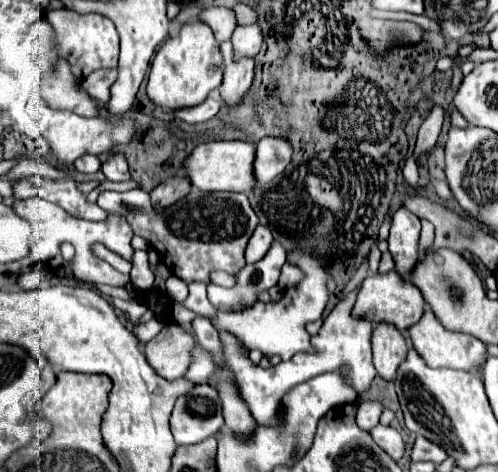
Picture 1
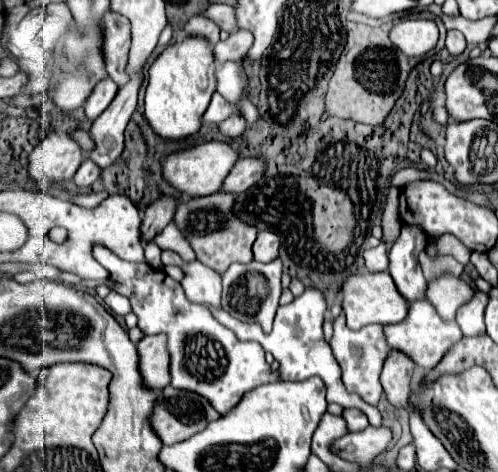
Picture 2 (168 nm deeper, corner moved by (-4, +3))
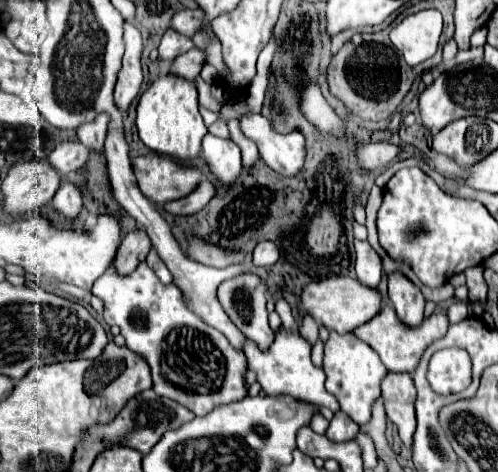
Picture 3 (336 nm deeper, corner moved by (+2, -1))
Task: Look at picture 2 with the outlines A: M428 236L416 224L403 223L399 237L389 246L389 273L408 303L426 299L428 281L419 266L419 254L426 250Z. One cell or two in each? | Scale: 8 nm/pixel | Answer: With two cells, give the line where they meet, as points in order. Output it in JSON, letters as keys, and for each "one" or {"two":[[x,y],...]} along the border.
{"A":"one"}

